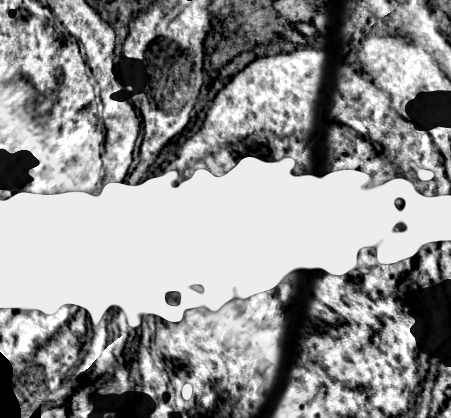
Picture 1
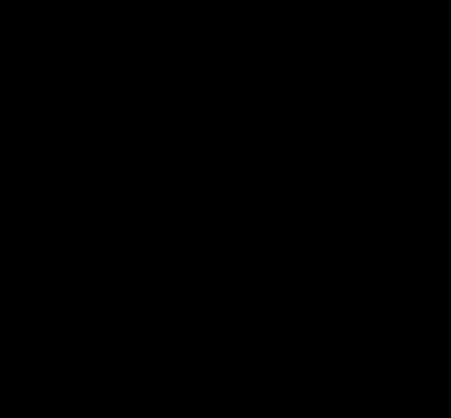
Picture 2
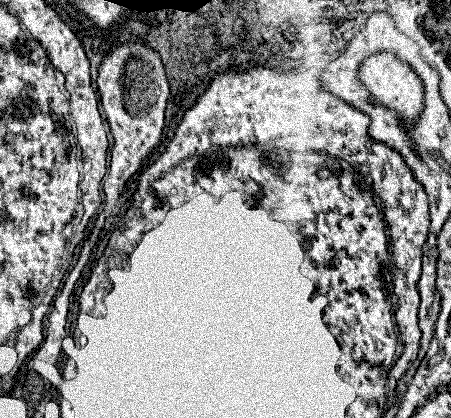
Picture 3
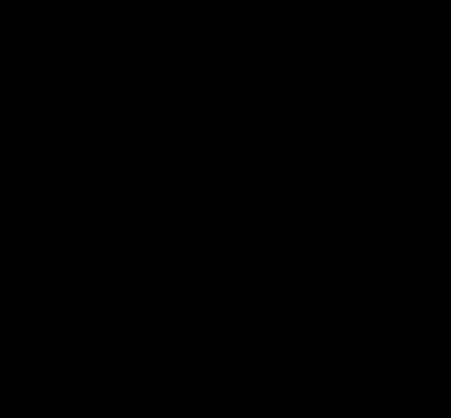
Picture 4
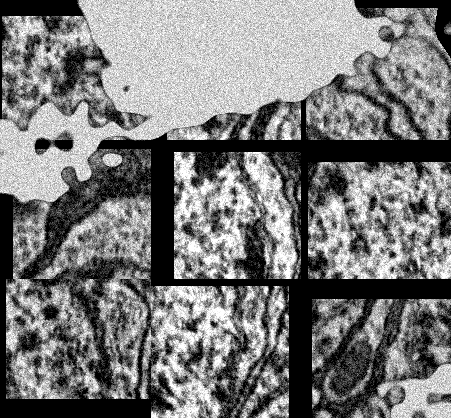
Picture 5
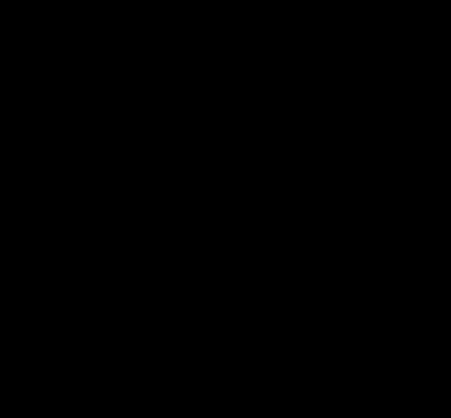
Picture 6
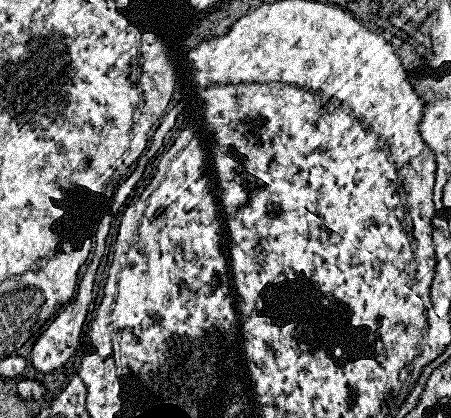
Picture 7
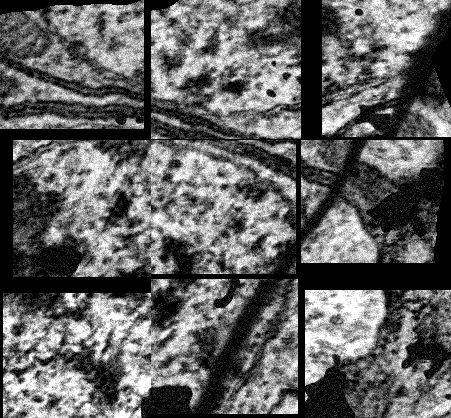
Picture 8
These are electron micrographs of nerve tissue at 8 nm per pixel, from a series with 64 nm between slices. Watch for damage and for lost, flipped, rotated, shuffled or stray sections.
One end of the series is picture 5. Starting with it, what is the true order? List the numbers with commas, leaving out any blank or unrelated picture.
5, 3, 1, 8, 7

